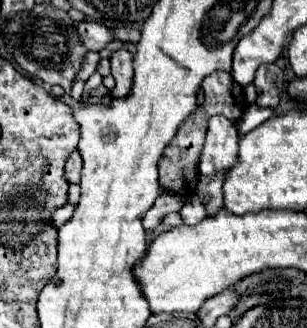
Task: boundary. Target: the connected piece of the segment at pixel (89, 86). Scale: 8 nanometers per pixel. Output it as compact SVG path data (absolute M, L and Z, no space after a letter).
M95 72L85 83L85 87L83 90L83 93L81 95L81 101L82 102L88 102L88 99L91 95L91 92L93 88L96 88L97 86L102 84L102 76L98 74L98 72Z

